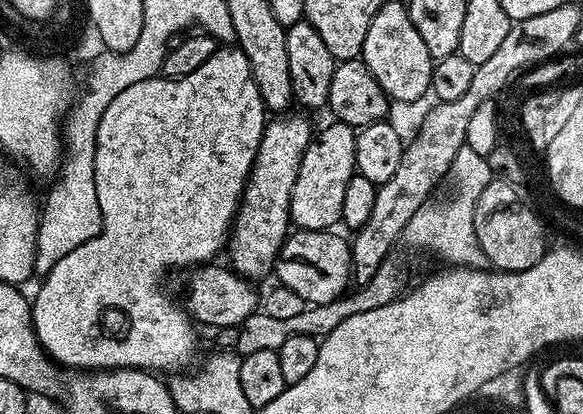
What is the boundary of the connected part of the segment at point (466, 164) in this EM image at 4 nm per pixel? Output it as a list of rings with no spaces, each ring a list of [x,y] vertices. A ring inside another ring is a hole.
[[[467,144],[460,147],[448,174],[450,195],[444,195],[441,199],[432,197],[421,205],[414,217],[406,222],[402,234],[403,245],[405,243],[416,251],[429,251],[445,259],[443,262],[448,265],[485,270],[489,262],[486,253],[482,253],[482,245],[478,245],[478,233],[474,233],[474,209],[478,205],[478,197],[492,180],[485,156],[475,153]]]

